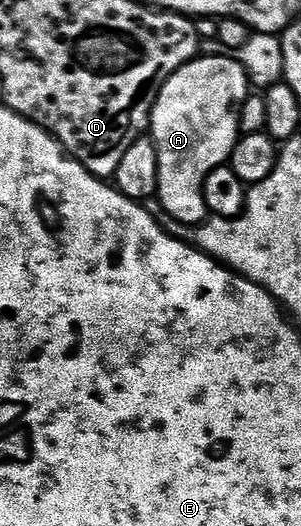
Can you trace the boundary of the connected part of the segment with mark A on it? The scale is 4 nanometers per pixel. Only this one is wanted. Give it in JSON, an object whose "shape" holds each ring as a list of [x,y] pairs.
{"shape":[[[210,54],[207,58],[199,56],[181,66],[160,88],[158,98],[150,110],[148,134],[154,139],[158,157],[156,202],[162,205],[162,210],[171,218],[171,223],[179,226],[197,228],[206,221],[208,211],[204,200],[204,180],[208,180],[217,166],[229,163],[230,153],[234,151],[240,137],[238,113],[244,100],[252,93],[250,78],[246,75],[246,69],[238,63],[237,57],[222,54]]]}

